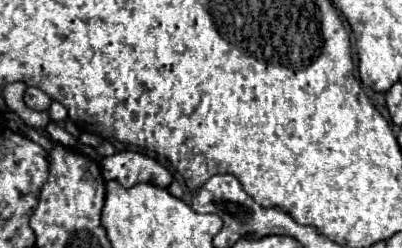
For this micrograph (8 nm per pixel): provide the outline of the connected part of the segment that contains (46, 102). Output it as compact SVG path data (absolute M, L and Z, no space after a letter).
M28 87L24 93L24 103L36 111L48 111L52 99L44 91L40 91L38 87Z

